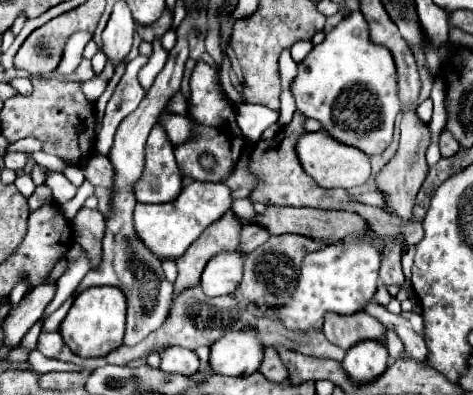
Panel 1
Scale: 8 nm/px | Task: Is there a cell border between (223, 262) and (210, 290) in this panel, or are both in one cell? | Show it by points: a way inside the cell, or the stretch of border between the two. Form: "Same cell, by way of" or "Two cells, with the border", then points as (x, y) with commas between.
Same cell, by way of (217, 276)

